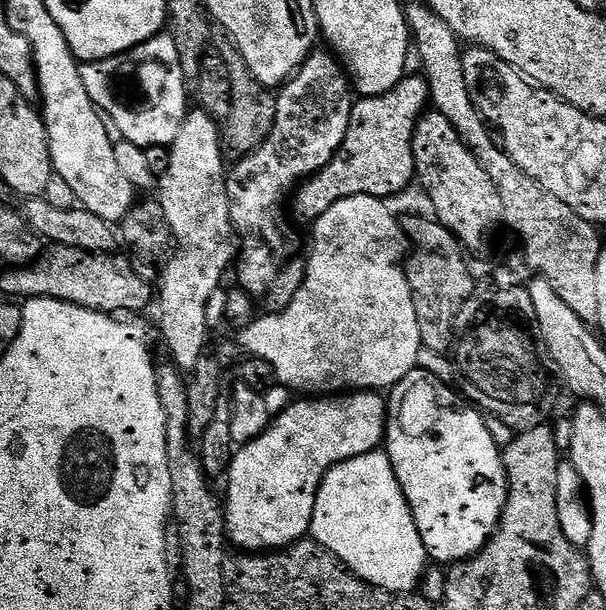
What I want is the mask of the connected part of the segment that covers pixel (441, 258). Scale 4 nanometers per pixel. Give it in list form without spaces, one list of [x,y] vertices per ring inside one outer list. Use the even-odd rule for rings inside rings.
[[[414,220],[414,229],[409,241],[416,245],[408,264],[409,286],[415,303],[415,319],[419,319],[421,344],[431,352],[446,354],[453,346],[453,328],[457,325],[459,311],[465,300],[473,294],[475,276],[464,261],[462,250],[455,244],[452,234],[446,232],[436,220]]]

